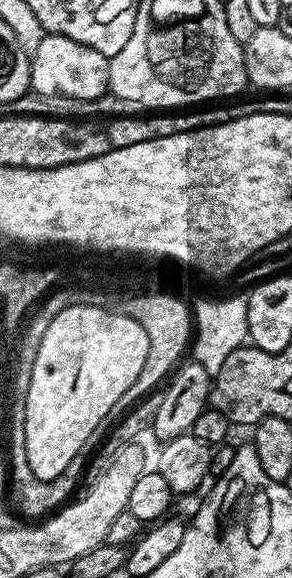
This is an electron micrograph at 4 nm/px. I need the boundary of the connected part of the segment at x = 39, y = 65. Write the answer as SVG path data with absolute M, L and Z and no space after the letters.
M44 34L38 49L30 57L32 64L31 90L38 96L51 97L61 95L64 99L74 99L79 102L92 102L95 98L109 94L108 90L108 60L109 56L98 53L98 49L90 49L78 41L70 41L70 37Z

